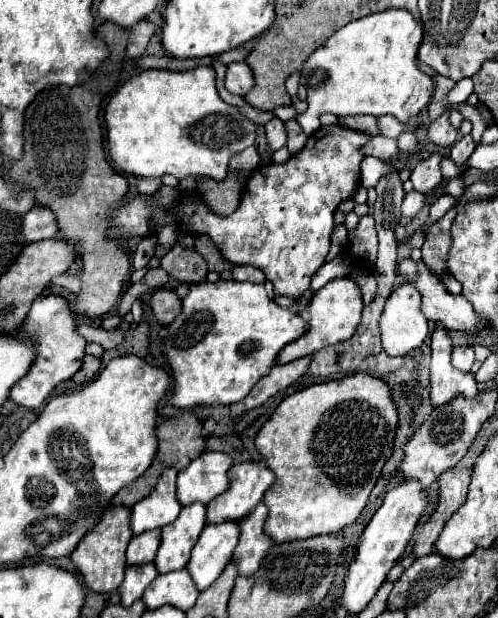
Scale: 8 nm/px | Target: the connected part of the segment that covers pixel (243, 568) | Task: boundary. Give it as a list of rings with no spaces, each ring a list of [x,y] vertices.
[[[260,502],[254,512],[250,512],[242,522],[238,522],[240,538],[238,538],[234,556],[232,556],[232,564],[238,568],[240,576],[254,574],[254,570],[258,570],[260,560],[264,558],[266,550],[272,546],[272,540],[266,538],[266,534],[262,530],[266,514],[268,514],[268,508]]]

